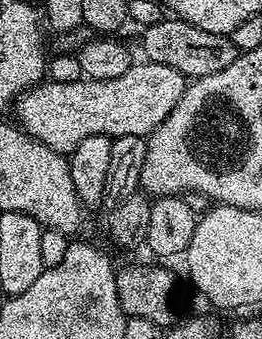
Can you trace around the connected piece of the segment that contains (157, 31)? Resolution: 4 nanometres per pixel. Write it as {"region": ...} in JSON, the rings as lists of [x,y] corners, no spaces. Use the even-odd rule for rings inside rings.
{"region":[[[180,19],[161,20],[157,25],[145,27],[141,34],[141,49],[148,60],[163,63],[163,67],[175,67],[175,71],[179,71],[187,79],[215,75],[215,71],[231,67],[239,52],[232,36],[203,31]]]}

